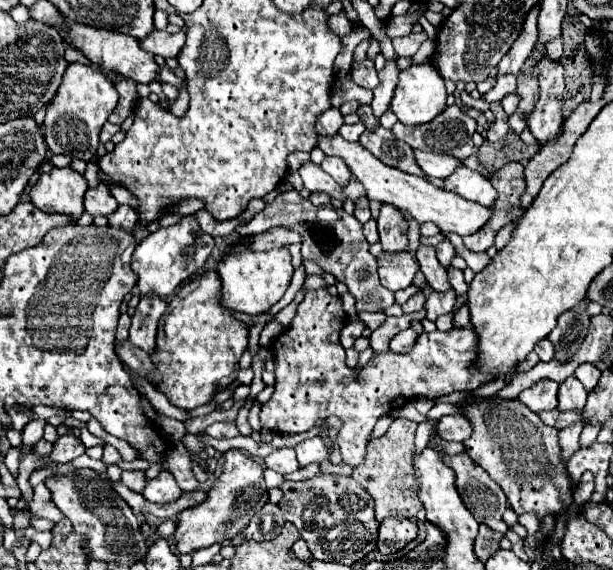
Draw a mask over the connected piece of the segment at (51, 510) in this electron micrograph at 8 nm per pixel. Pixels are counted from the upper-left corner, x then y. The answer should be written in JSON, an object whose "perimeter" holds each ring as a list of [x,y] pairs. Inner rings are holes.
{"perimeter":[[[43,484],[33,488],[33,500],[29,504],[29,510],[37,518],[49,518],[53,522],[59,522],[63,518],[63,512],[59,512],[59,508],[53,504],[51,492]]]}

